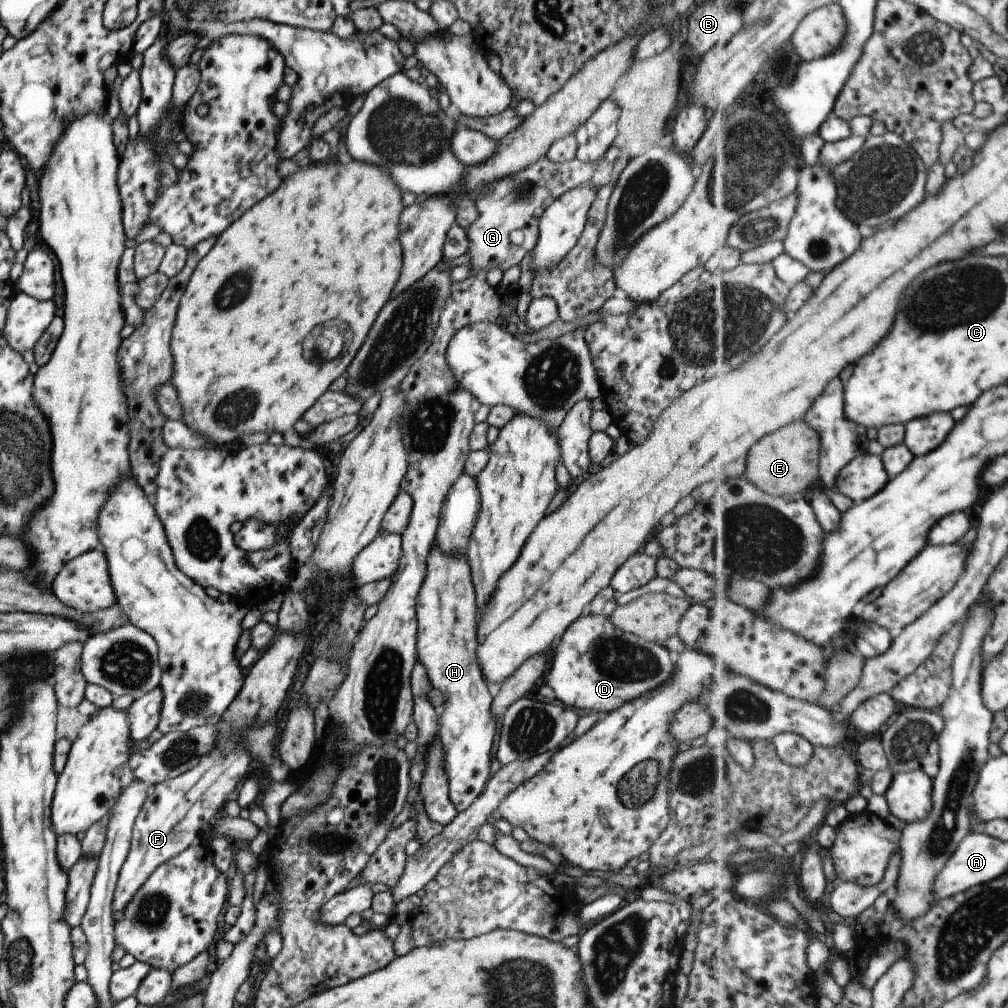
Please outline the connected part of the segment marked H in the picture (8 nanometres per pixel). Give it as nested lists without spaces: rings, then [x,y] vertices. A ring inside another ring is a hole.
[[[434,544],[427,559],[427,574],[417,600],[417,660],[424,666],[430,684],[446,698],[438,738],[443,751],[449,798],[460,813],[480,797],[489,782],[492,744],[496,733],[492,696],[476,664],[478,604],[471,569],[465,556],[441,554]]]

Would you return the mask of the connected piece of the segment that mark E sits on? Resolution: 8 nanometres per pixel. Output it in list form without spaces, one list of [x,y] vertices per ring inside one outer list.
[[[794,422],[776,434],[770,434],[760,442],[760,446],[752,448],[748,456],[746,476],[768,494],[774,496],[790,496],[804,493],[814,488],[821,481],[821,460],[824,442],[820,432],[808,426],[806,422]]]

